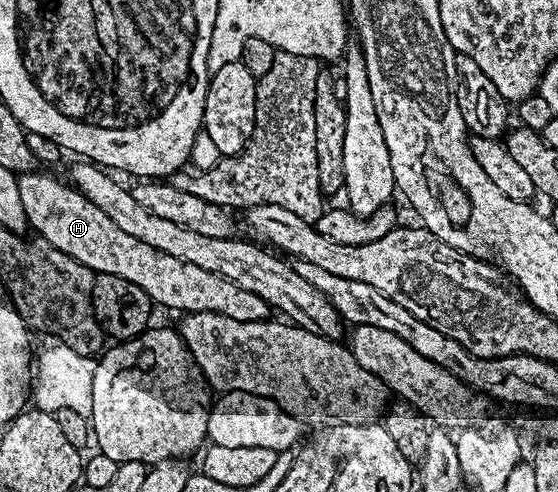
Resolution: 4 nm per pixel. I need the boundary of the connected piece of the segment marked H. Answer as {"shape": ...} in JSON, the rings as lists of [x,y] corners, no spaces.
{"shape":[[[31,170],[23,172],[18,176],[20,202],[24,206],[27,225],[29,225],[31,229],[35,228],[35,230],[38,231],[35,233],[37,233],[41,239],[46,240],[56,250],[60,250],[64,254],[76,258],[76,262],[88,266],[96,274],[103,272],[104,274],[116,274],[119,278],[125,278],[127,282],[132,282],[135,286],[140,286],[140,290],[144,290],[144,294],[148,294],[148,298],[157,305],[157,307],[159,304],[162,308],[175,308],[175,310],[178,311],[178,314],[189,314],[191,312],[224,314],[224,318],[236,318],[236,322],[260,322],[261,320],[271,319],[272,309],[269,304],[264,302],[264,298],[260,298],[260,294],[252,294],[252,290],[244,290],[241,286],[236,286],[236,282],[228,282],[228,278],[224,278],[220,274],[212,274],[212,270],[200,270],[200,266],[192,266],[192,262],[180,262],[180,258],[172,258],[172,254],[164,254],[164,250],[156,250],[154,247],[148,246],[148,242],[140,242],[140,238],[132,238],[132,234],[120,230],[120,226],[116,226],[116,222],[112,222],[112,218],[108,218],[108,214],[104,214],[104,210],[100,210],[100,206],[95,206],[93,202],[88,202],[88,198],[84,198],[84,194],[80,194],[77,188],[66,183],[64,180],[63,182],[56,180],[46,172],[49,171]]]}

